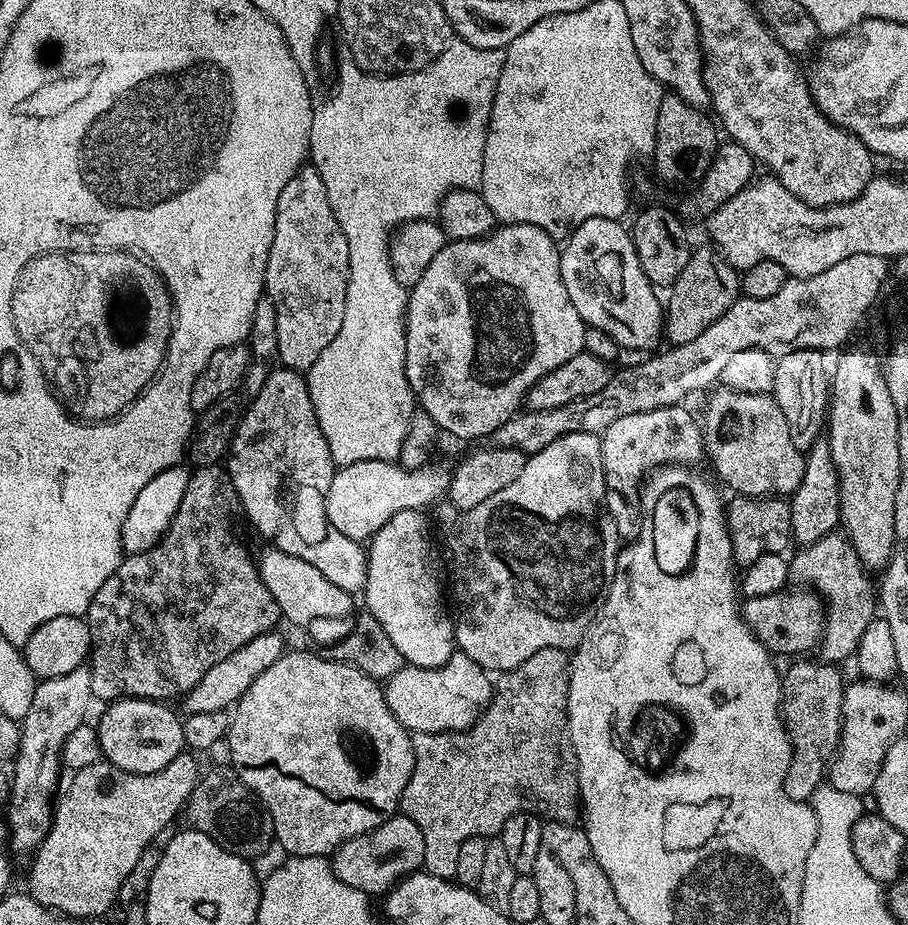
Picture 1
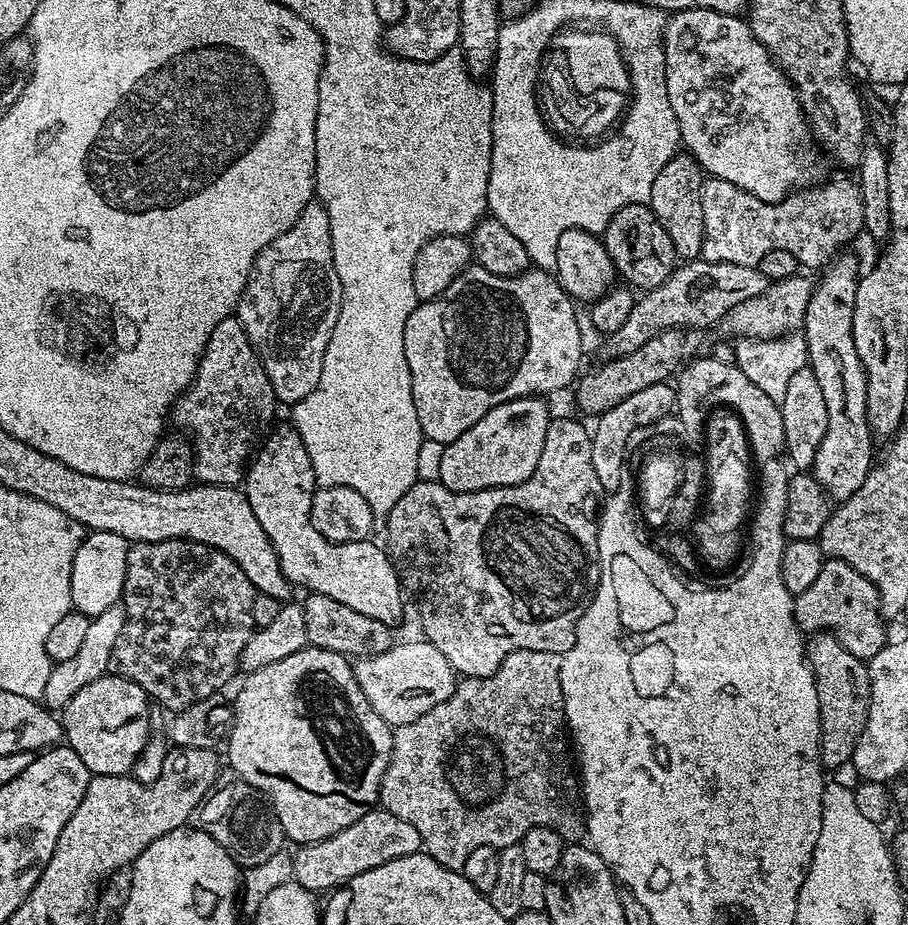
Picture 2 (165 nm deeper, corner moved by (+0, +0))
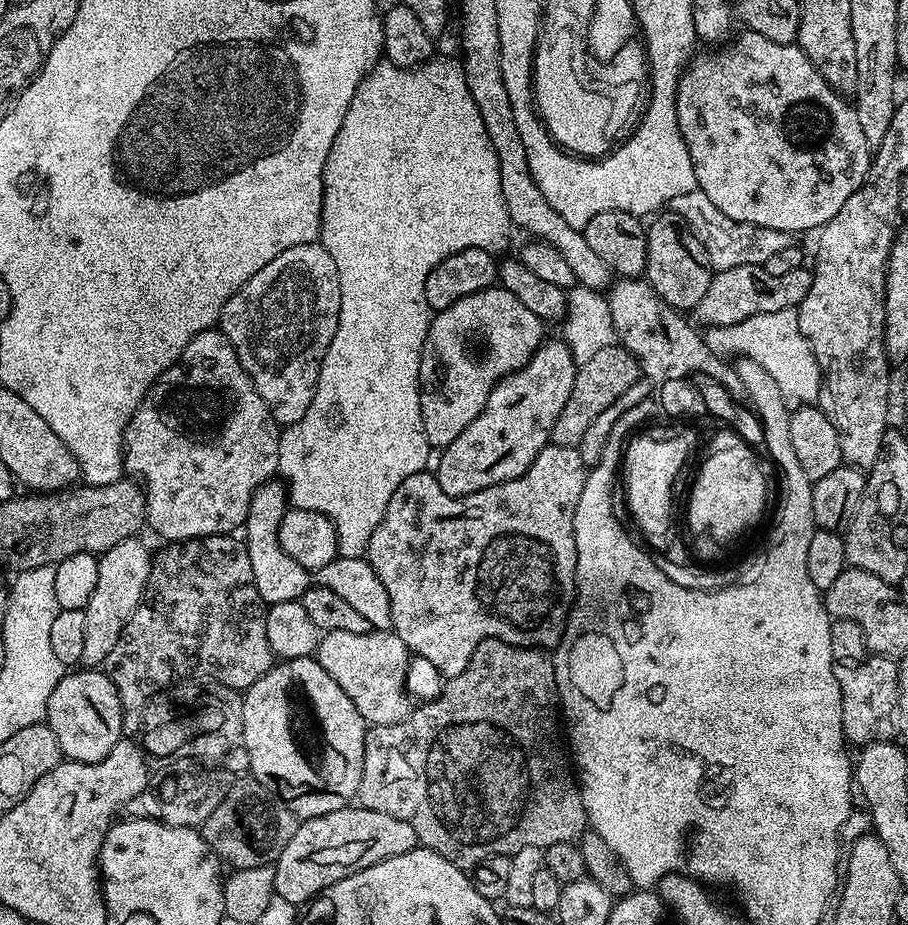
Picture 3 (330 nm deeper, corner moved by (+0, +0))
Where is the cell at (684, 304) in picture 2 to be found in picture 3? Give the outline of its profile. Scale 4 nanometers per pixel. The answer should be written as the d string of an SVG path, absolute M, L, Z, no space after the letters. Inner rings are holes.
M734 266L730 270L719 270L713 275L706 298L698 302L694 315L709 329L734 326L754 314L774 314L774 310L796 308L810 290L812 273L807 267L790 270L790 274L766 274L763 266Z

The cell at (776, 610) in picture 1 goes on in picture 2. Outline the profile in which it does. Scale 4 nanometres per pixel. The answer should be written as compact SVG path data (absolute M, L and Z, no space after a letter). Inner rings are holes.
M825 559L818 578L798 597L795 597L794 607L796 620L800 624L801 632L811 634L814 632L835 632L836 636L854 654L854 658L869 661L889 643L890 635L884 627L886 621L880 613L880 599L878 590L854 566L841 560Z

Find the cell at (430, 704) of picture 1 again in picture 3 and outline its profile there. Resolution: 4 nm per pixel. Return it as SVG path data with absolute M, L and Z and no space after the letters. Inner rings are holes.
M346 630L326 632L321 635L320 644L314 653L314 659L320 663L322 670L326 670L330 674L330 678L334 678L334 682L338 682L338 686L342 686L342 690L346 690L346 698L350 698L350 702L354 702L354 706L358 706L358 714L362 714L362 718L369 725L393 724L399 720L405 720L408 717L410 711L410 695L407 688L405 688L405 684L407 682L407 668L410 661L410 653L408 647L402 642L402 638L398 638L395 632L391 630L373 630L366 634L346 634Z

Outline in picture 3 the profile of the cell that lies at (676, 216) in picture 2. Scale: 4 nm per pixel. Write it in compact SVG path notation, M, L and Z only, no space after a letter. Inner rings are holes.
M661 211L651 223L646 228L648 257L644 270L647 284L672 308L695 309L696 304L702 302L702 298L706 298L706 290L710 290L710 282L714 275L712 263L708 261L708 249L684 224L683 218L677 212Z

